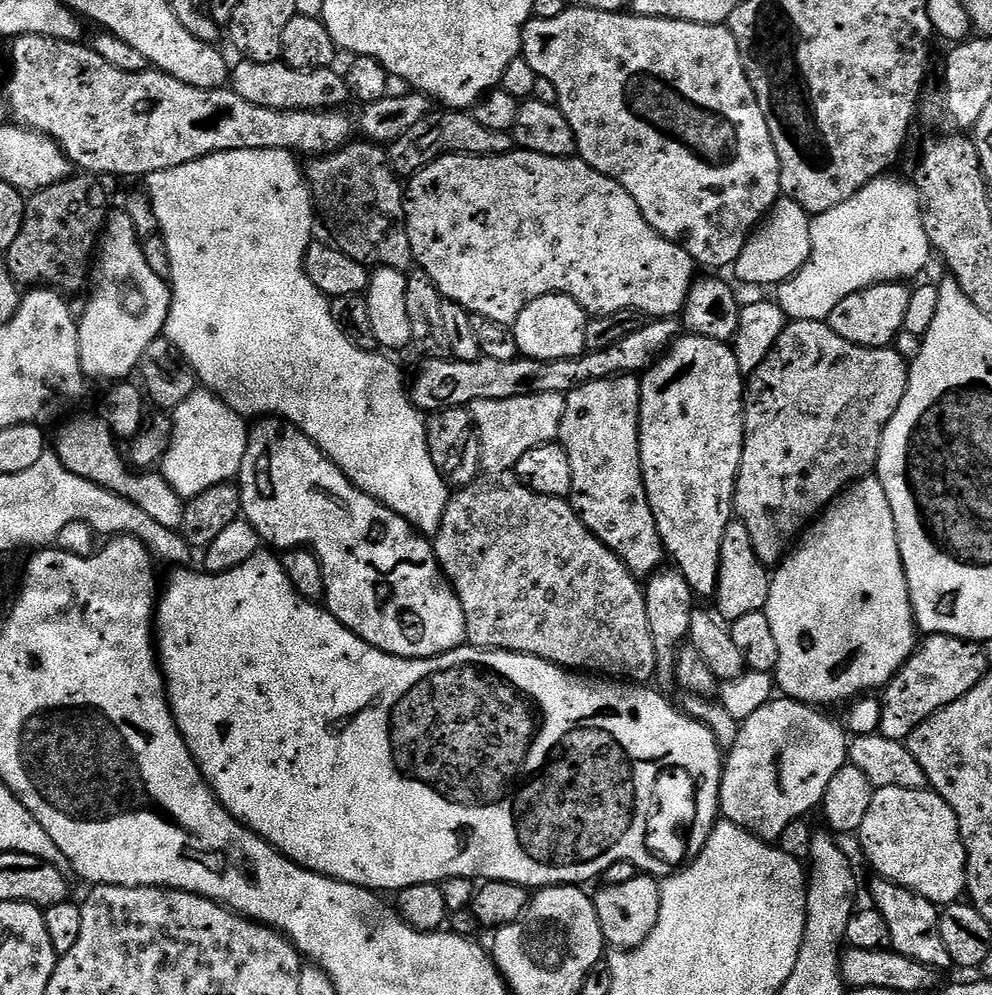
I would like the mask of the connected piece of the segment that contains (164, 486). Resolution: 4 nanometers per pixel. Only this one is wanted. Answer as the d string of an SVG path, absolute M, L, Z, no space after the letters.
M86 414L73 418L71 417L66 422L69 423L61 430L56 440L56 448L54 448L55 455L58 456L66 470L134 502L150 518L161 523L165 528L179 531L185 518L186 502L170 486L168 480L158 472L156 474L134 474L129 463L126 460L124 462L118 450L117 437L113 435L103 417Z

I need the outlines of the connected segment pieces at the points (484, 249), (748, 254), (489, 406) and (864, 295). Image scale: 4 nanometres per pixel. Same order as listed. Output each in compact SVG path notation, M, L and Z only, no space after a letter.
M513 150L507 152L505 156L444 156L433 164L427 164L407 181L404 188L404 217L408 223L413 261L418 265L419 271L434 278L434 286L438 286L440 295L445 300L452 300L458 306L462 306L473 316L490 318L494 322L502 322L509 326L515 324L518 314L522 314L522 310L526 310L530 302L543 296L557 294L574 298L574 302L582 305L584 311L593 317L635 309L648 318L676 318L683 313L692 282L698 276L698 265L692 256L657 234L650 226L650 222L642 218L638 202L634 202L634 198L630 198L630 194L626 194L626 190L622 190L618 182L606 178L606 174L594 170L579 158L543 156L523 150Z
M787 198L777 200L772 211L756 225L756 231L742 246L734 265L734 273L744 284L772 284L779 286L797 276L810 258L810 230L813 217L798 202Z
M559 392L474 401L470 411L476 424L476 433L480 436L481 469L485 473L511 472L522 454L543 444L553 443L559 437L565 410L566 402Z
M907 283L872 284L860 292L850 294L830 310L827 323L838 338L854 342L863 348L887 348L895 345L896 336L904 330L906 310L910 306L912 288Z

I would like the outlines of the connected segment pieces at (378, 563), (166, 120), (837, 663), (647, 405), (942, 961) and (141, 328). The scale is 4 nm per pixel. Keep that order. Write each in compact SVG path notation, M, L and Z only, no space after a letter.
M264 418L259 421L257 428L251 429L248 437L248 449L246 458L240 467L238 487L240 490L240 510L243 519L249 520L258 530L261 541L265 545L272 544L279 538L280 532L289 532L292 535L291 543L296 546L307 546L317 556L322 566L322 574L326 582L324 600L326 607L342 626L350 629L355 636L361 636L370 646L374 646L383 652L389 652L391 656L405 656L407 660L425 660L431 656L441 656L450 650L461 647L467 641L466 614L462 610L462 602L457 598L456 591L449 584L447 576L436 561L435 547L421 533L417 532L408 521L403 520L394 510L390 510L382 502L378 502L370 494L366 494L361 488L356 488L348 481L346 474L334 463L325 452L300 428L279 418Z
M38 34L18 36L11 41L12 44L12 73L8 76L8 93L6 99L10 109L10 116L21 128L31 128L33 132L41 132L49 136L57 146L64 151L66 158L84 174L99 174L108 176L141 176L147 178L162 170L170 170L178 166L186 166L195 160L201 160L207 156L213 156L219 152L233 152L234 150L282 150L293 154L305 152L308 158L327 156L330 152L338 152L346 147L353 139L352 120L344 113L344 110L325 108L323 110L278 110L266 106L254 106L254 102L246 102L242 94L232 91L231 87L199 88L190 86L186 82L178 82L178 78L167 76L159 70L147 72L127 72L118 70L118 66L110 66L102 54L98 54L87 43L74 40L55 40Z
M875 475L864 477L862 480L855 481L847 490L840 493L827 508L824 509L822 515L807 529L806 536L809 536L809 540L804 545L801 543L799 547L795 549L791 554L784 557L782 563L771 573L770 579L772 585L770 586L770 594L768 595L768 601L764 607L764 613L766 618L770 618L770 627L774 629L774 638L778 641L778 666L774 673L775 683L778 685L785 697L790 700L801 700L804 704L811 704L813 706L828 706L824 704L840 704L843 700L847 702L855 701L857 698L863 697L865 694L872 694L877 690L883 689L886 685L895 678L897 672L899 672L902 665L911 658L912 653L916 651L918 643L918 629L915 619L912 615L912 603L910 602L910 594L908 593L908 583L906 582L906 574L904 573L904 563L900 557L900 551L898 550L898 538L896 537L896 527L894 526L894 514L890 510L890 498L886 498L886 490L882 486L882 482Z
M691 334L681 335L672 341L672 347L657 359L639 377L640 381L640 465L644 475L644 485L648 501L654 514L654 522L658 526L658 534L664 543L664 551L670 557L671 563L690 582L693 593L697 597L715 597L718 586L718 570L722 554L722 534L726 534L726 526L734 520L734 501L736 499L736 476L740 472L742 450L744 449L744 393L746 391L746 376L740 372L738 358L733 349L725 341L711 340Z
M883 878L873 879L871 903L886 918L886 926L890 926L892 939L891 951L902 954L922 966L930 966L937 970L953 967L950 950L942 943L942 926L940 925L941 909L934 902L922 898L922 894L914 894L902 886Z
M112 210L104 222L104 230L100 236L100 243L94 257L94 267L90 272L90 292L92 297L84 308L84 313L79 313L80 326L80 365L85 377L107 382L124 382L128 376L137 371L140 366L142 354L154 343L161 339L164 323L170 314L172 305L172 290L169 281L163 280L146 262L143 253L143 243L134 230L134 222L130 222L130 214L122 210Z

